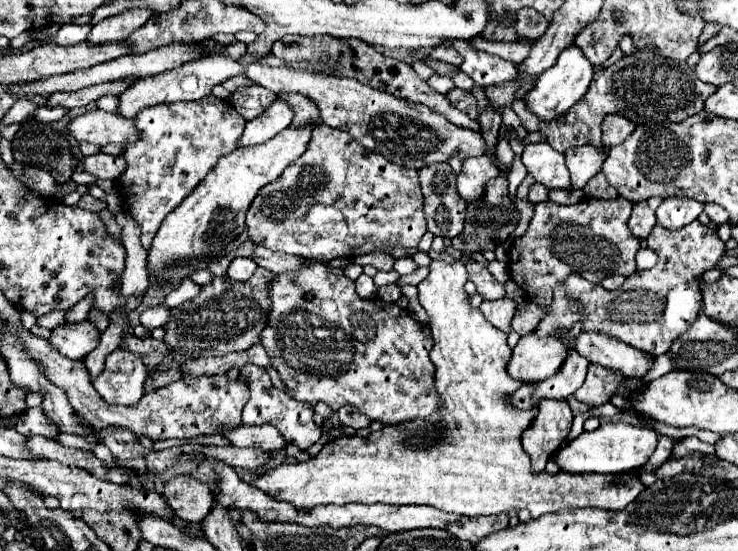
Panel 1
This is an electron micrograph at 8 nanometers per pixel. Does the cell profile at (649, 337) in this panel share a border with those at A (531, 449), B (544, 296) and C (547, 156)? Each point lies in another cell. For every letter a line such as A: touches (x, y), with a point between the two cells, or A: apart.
A: apart
B: touches (564, 281)
C: apart

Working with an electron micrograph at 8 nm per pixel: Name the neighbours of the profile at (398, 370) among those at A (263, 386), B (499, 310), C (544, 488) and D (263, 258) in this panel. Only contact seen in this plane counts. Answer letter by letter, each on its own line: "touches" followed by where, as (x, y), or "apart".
A: touches (301, 400)
B: apart
C: touches (435, 385)
D: touches (292, 272)

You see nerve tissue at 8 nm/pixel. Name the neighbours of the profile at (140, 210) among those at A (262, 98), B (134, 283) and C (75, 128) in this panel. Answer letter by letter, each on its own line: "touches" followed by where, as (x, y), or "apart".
A: touches (237, 110)
B: touches (135, 225)
C: touches (135, 131)

